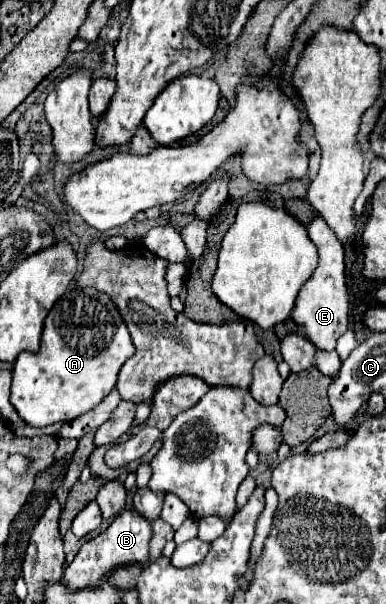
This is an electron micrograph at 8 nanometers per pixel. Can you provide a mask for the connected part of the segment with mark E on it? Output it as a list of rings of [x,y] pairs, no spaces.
[[[317,216],[309,226],[307,226],[309,238],[317,246],[319,252],[319,264],[309,276],[307,284],[301,286],[301,292],[297,294],[295,308],[291,312],[291,320],[299,326],[305,328],[305,338],[313,342],[319,350],[335,350],[337,338],[347,330],[349,324],[349,288],[345,282],[345,262],[343,262],[343,246],[335,232],[325,226],[325,220]]]

